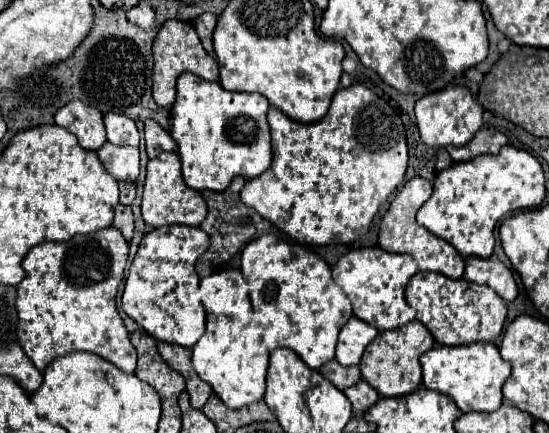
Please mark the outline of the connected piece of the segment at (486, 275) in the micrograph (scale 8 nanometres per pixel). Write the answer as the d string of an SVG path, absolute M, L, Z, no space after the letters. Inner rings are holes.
M467 257L467 267L463 279L479 285L489 285L499 293L503 301L513 301L517 297L517 285L511 269L497 259Z

